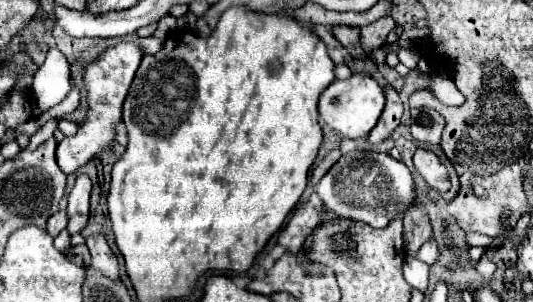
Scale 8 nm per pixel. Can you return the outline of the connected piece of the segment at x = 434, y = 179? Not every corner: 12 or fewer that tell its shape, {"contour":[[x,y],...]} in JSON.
{"contour":[[418,148],[414,168],[430,188],[450,188],[446,168],[434,152]]}

